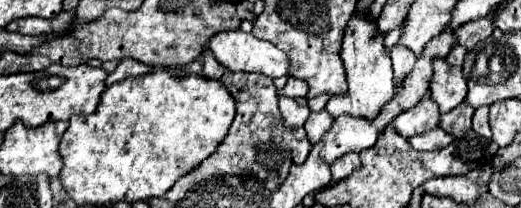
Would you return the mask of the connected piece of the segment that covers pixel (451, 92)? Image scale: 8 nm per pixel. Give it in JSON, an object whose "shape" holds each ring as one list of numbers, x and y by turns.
{"shape":[[435,58,433,76,429,80,431,100,437,102,439,112,449,112,457,108,467,96,467,82,459,66,449,66,445,60]]}

